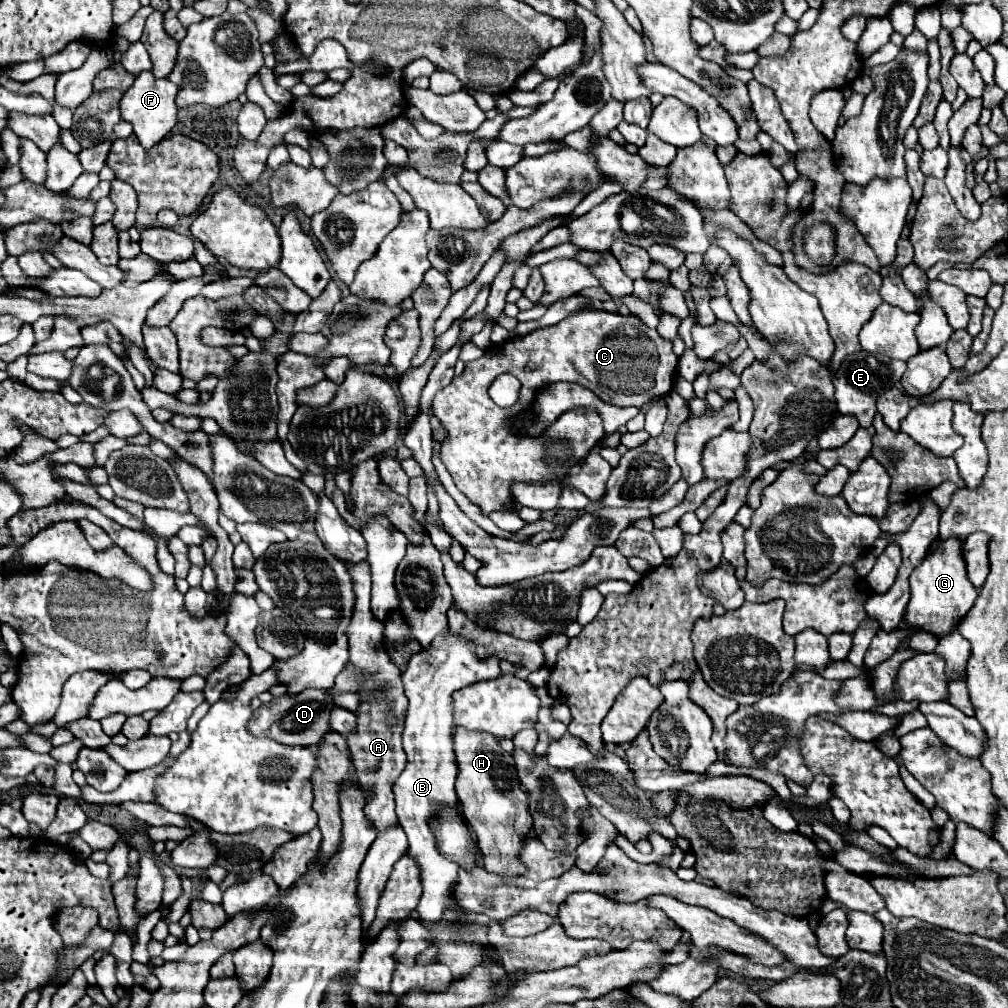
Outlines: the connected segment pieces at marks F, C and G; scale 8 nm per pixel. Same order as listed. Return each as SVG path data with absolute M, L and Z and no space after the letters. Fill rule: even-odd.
M142 72L138 74L138 78L134 80L134 84L124 92L122 100L120 100L120 112L122 112L122 120L130 122L134 126L134 134L138 138L138 142L150 150L154 144L158 144L164 136L170 134L170 130L176 124L176 92L180 88L174 86L168 78L154 78L152 72Z
M582 310L578 316L564 318L562 322L534 330L532 334L526 334L522 338L510 338L502 346L492 346L490 352L486 352L480 360L468 362L464 372L460 376L454 376L454 380L442 388L434 400L432 400L432 410L434 416L446 426L450 438L448 442L442 444L442 462L446 464L448 472L454 478L456 488L472 502L476 504L484 516L496 510L508 510L508 512L518 512L520 506L512 494L512 484L516 482L530 482L530 484L548 484L548 482L562 482L568 474L570 468L580 464L586 454L606 436L602 420L596 410L588 408L574 408L564 412L556 422L552 422L540 436L518 436L508 428L508 420L512 420L516 414L526 412L532 406L534 394L542 384L552 384L552 382L576 382L576 384L586 384L600 400L622 400L622 408L626 406L638 406L642 408L646 402L652 398L664 396L672 390L674 384L674 372L678 366L678 356L672 352L672 342L666 342L658 336L656 330L646 328L638 318L634 316L622 316L622 314L612 314L604 310ZM650 346L656 348L656 356L650 354ZM510 372L522 382L522 392L520 398L514 406L510 408L500 408L496 406L490 396L488 396L488 386L498 374ZM622 390L644 390L642 394L632 394L632 392L622 392Z
M950 538L938 546L934 554L928 554L918 568L910 574L910 602L906 606L904 622L910 628L930 632L938 638L950 634L956 624L970 612L978 590L970 584L966 576L966 564L962 560L962 544Z

